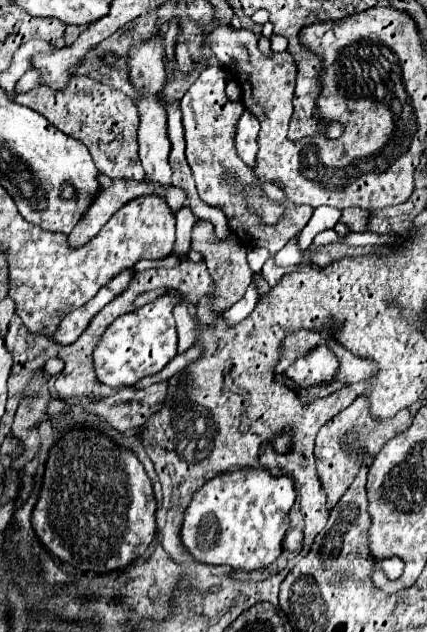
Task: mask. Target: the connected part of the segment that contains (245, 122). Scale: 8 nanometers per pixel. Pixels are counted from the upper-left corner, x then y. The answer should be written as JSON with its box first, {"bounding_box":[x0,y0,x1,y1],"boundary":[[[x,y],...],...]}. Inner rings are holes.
{"bounding_box":[235,109,259,165],"boundary":[[[245,109],[245,113],[237,121],[237,135],[235,135],[235,147],[239,157],[247,163],[253,165],[255,155],[257,155],[257,133],[259,133],[259,121]]]}

